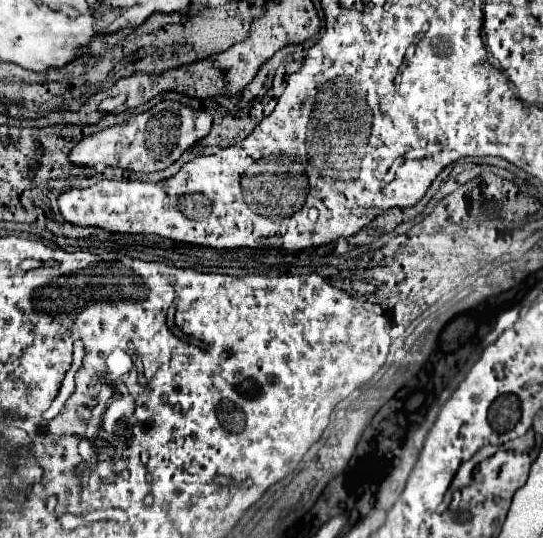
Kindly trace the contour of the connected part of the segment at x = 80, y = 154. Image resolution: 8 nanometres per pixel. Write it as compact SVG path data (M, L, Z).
M161 101L153 109L133 115L121 125L109 127L83 139L69 153L69 161L77 167L97 167L97 163L101 163L107 167L121 167L135 173L163 171L209 133L211 121L211 113L193 111L177 101Z

